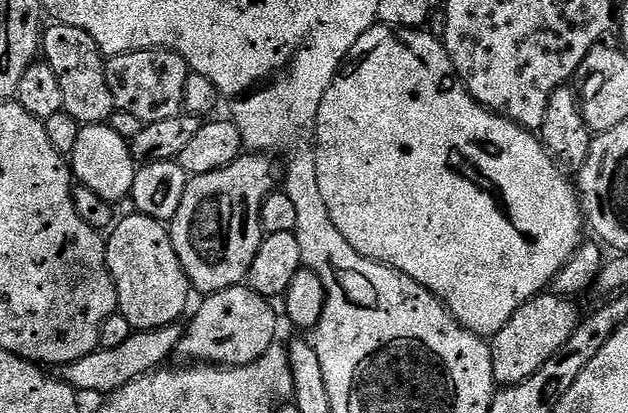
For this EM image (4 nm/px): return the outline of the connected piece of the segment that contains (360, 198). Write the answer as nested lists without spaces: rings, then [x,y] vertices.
[[[378,23],[376,26],[367,30],[367,34],[363,34],[363,38],[359,38],[359,42],[355,42],[355,46],[351,46],[351,50],[345,55],[345,62],[342,64],[337,77],[331,82],[331,86],[327,90],[327,94],[323,94],[323,102],[319,102],[319,114],[317,115],[317,126],[315,129],[315,159],[317,162],[317,181],[319,182],[319,194],[323,194],[323,202],[327,206],[327,211],[331,213],[331,222],[335,222],[335,226],[339,229],[339,234],[343,234],[343,238],[347,238],[347,242],[351,242],[351,246],[355,246],[355,250],[359,250],[359,254],[363,254],[367,258],[371,258],[375,262],[385,264],[388,268],[393,268],[397,272],[407,274],[407,278],[411,278],[415,282],[419,282],[433,296],[438,296],[445,304],[445,309],[453,315],[467,330],[471,330],[476,336],[484,336],[492,338],[496,336],[499,330],[503,330],[503,326],[507,326],[507,322],[511,322],[511,318],[515,314],[515,310],[519,310],[529,300],[542,295],[552,285],[553,279],[568,263],[569,259],[574,255],[577,248],[583,243],[581,237],[581,224],[583,228],[583,213],[581,211],[581,201],[577,195],[577,190],[572,179],[569,180],[564,176],[566,173],[559,167],[558,161],[554,160],[541,143],[540,139],[530,129],[520,128],[515,122],[511,122],[502,116],[496,116],[494,112],[484,108],[481,103],[476,100],[472,94],[465,89],[465,83],[461,81],[457,75],[455,66],[449,57],[449,51],[445,49],[444,43],[440,39],[437,40],[431,33],[425,32],[429,30],[418,30],[415,28],[390,28],[388,24]]]

